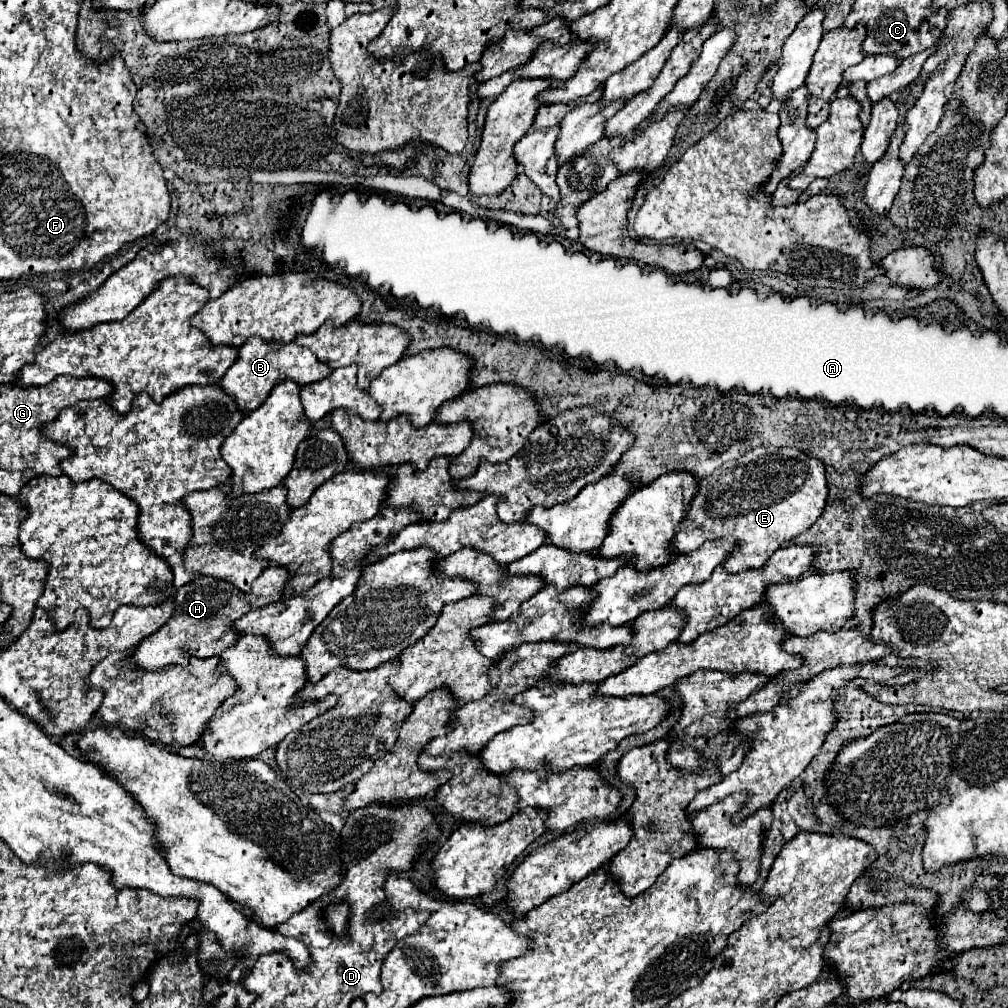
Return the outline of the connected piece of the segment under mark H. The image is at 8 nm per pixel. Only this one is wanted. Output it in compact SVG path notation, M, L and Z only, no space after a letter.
M268 566L264 570L264 576L258 578L252 586L250 592L240 592L236 590L232 584L228 582L222 582L222 580L214 580L214 578L196 578L192 582L188 582L186 586L178 588L178 594L174 596L174 614L170 616L170 620L158 628L154 634L150 634L148 638L144 638L136 648L134 652L126 658L126 664L132 664L136 666L136 670L160 670L164 666L170 666L170 664L184 664L190 660L190 656L194 658L210 658L210 656L216 656L216 654L222 654L228 646L232 646L236 640L238 640L238 634L232 630L232 622L242 618L242 614L248 614L250 610L258 610L262 606L268 606L272 602L278 602L280 596L282 596L282 590L284 590L284 584L288 580L288 572L284 568L278 568L278 566Z

